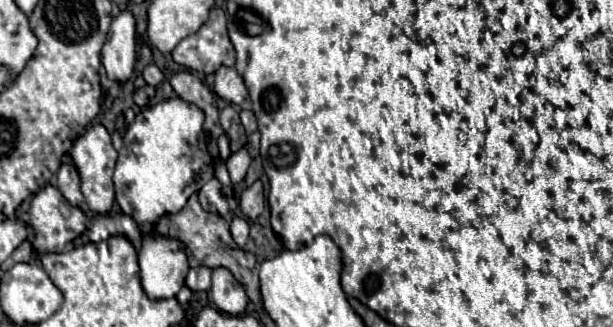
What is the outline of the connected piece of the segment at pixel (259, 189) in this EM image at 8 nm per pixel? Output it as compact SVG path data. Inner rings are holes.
M255 181L251 187L247 187L239 195L239 209L251 221L255 221L263 213L263 209L265 209L265 195L263 195L263 183L261 181Z

